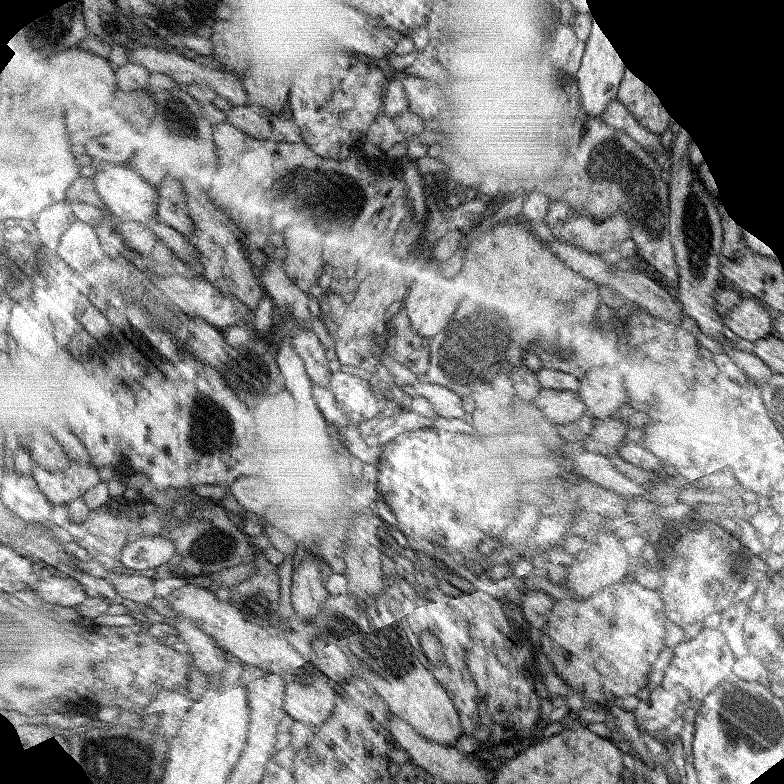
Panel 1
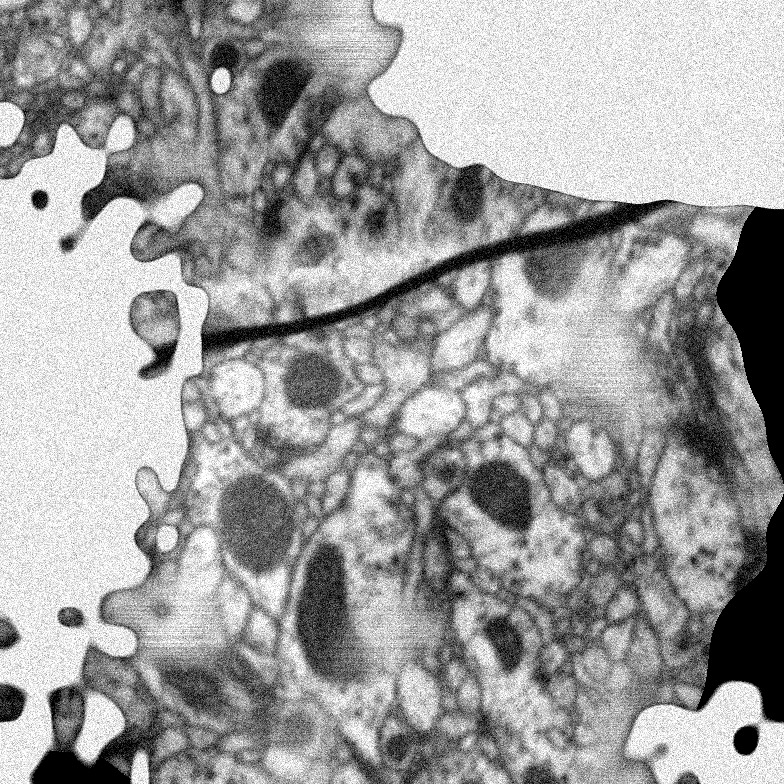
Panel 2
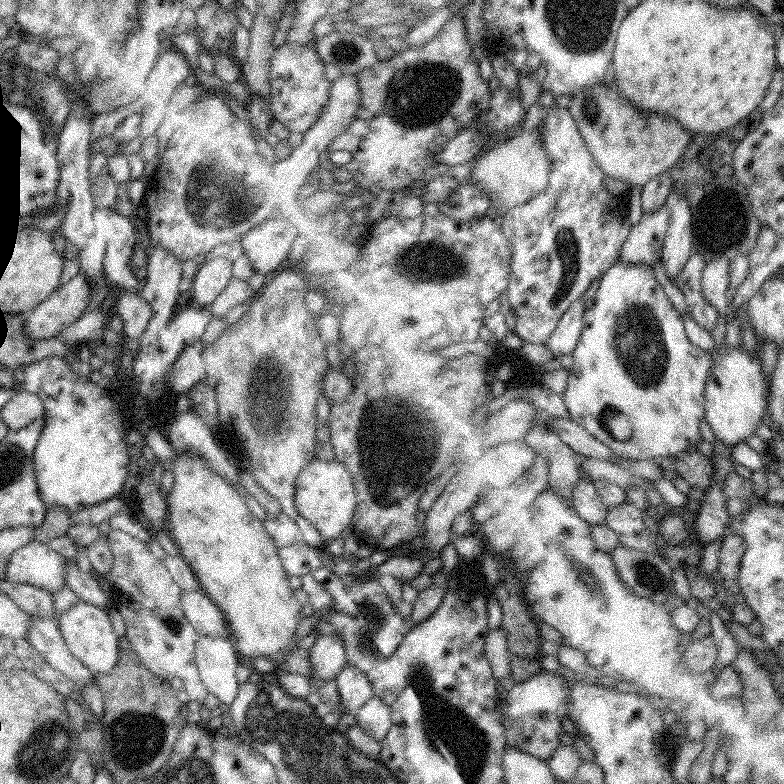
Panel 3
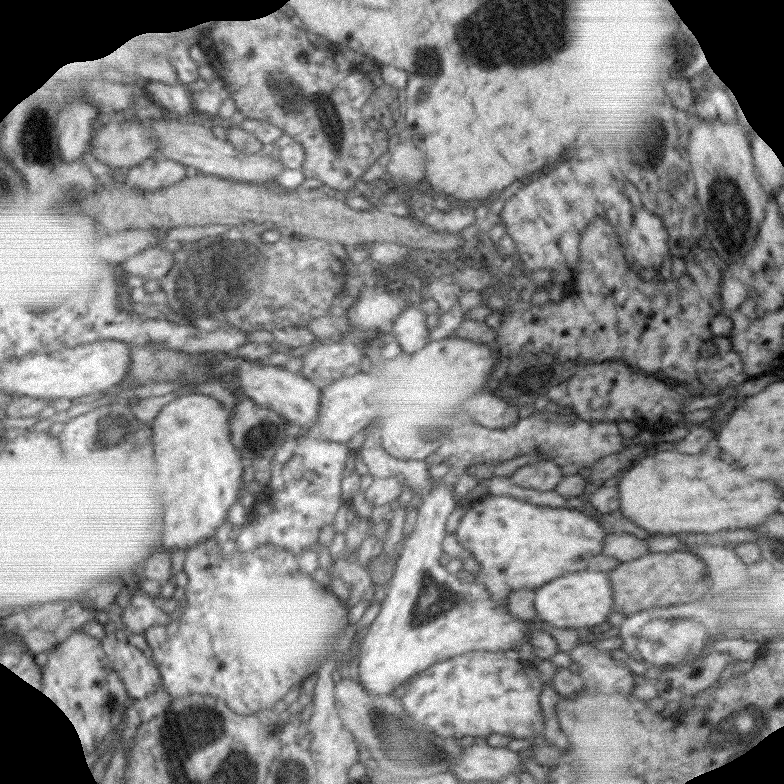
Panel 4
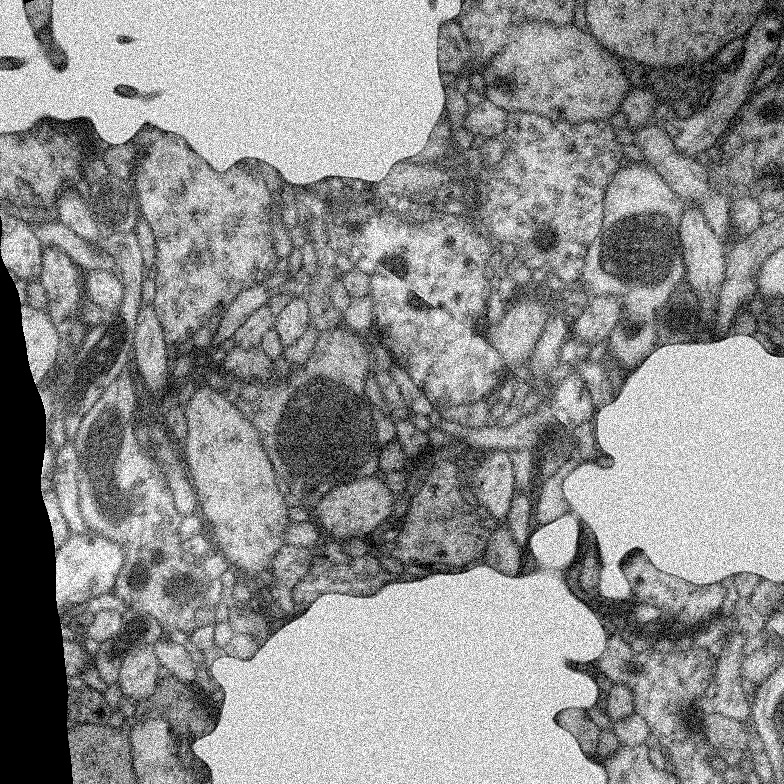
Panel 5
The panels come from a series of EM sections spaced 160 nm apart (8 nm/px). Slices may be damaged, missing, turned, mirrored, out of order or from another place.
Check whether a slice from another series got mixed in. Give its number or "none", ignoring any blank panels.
4

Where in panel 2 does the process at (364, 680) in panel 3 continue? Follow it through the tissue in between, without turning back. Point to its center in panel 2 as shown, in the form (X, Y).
(234, 602)

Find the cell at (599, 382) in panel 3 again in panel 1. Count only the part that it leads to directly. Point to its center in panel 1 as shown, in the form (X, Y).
(374, 643)

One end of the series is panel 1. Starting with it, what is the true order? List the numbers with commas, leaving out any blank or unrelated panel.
1, 5, 2, 3

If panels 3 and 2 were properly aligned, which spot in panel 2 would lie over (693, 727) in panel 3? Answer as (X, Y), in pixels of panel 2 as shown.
(568, 649)

